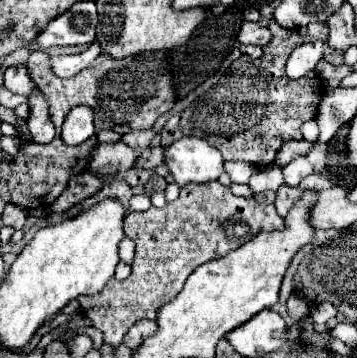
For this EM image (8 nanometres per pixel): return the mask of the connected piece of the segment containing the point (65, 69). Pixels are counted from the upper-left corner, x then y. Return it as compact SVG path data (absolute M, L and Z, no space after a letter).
M93 42L85 52L75 54L75 56L55 56L51 58L51 68L57 76L69 78L75 76L77 72L81 72L83 68L87 68L97 56L101 54L101 44Z

